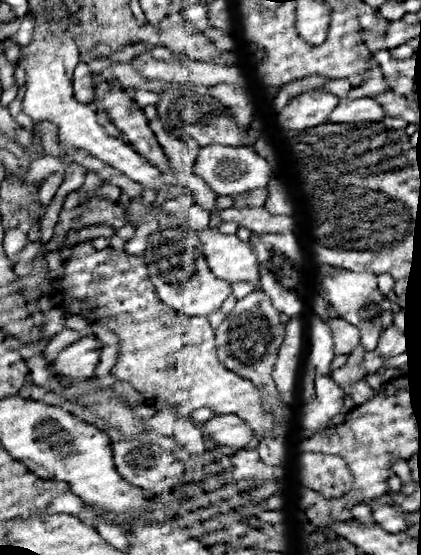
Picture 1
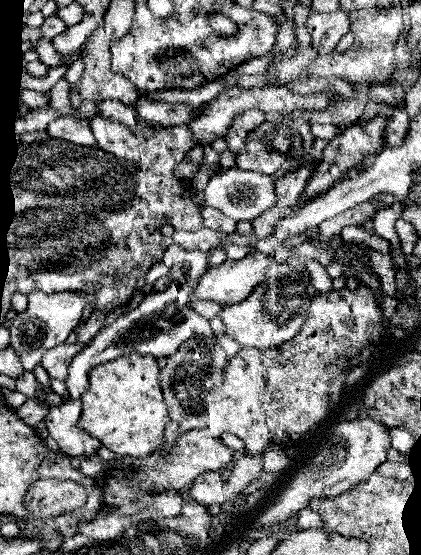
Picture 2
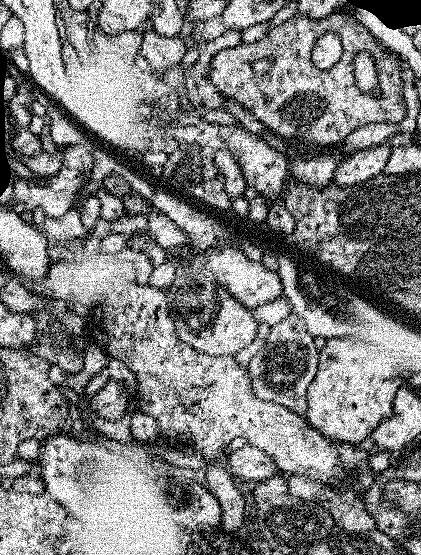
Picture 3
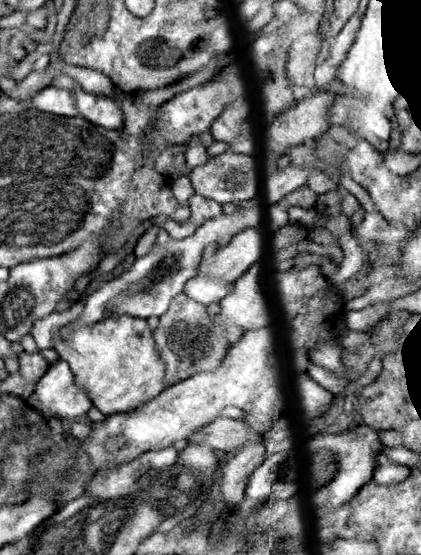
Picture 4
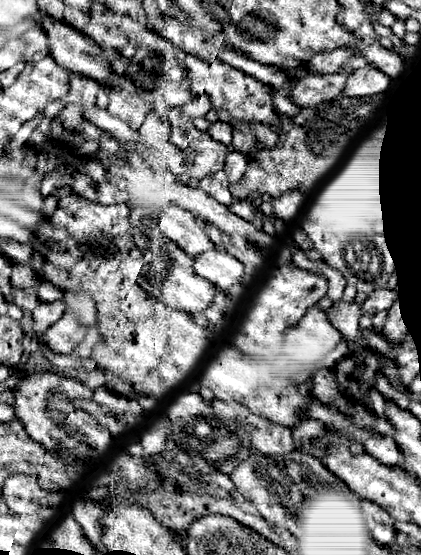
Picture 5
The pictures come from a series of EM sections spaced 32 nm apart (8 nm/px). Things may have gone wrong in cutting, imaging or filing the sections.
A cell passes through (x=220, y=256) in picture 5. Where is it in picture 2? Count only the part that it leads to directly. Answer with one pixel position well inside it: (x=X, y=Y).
(x=209, y=311)

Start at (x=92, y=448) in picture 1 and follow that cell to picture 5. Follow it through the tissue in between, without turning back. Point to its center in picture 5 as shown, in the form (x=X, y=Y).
(x=67, y=448)

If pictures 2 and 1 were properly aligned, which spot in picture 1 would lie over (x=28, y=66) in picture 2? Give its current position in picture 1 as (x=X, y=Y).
(x=410, y=52)

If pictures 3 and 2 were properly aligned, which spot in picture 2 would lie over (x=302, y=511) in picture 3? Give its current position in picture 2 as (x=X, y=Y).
(x=164, y=528)

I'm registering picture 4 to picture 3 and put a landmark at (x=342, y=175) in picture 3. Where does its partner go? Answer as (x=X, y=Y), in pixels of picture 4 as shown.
(x=113, y=118)

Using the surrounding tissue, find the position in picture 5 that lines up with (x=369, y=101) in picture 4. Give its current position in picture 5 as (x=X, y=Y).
(x=13, y=33)

